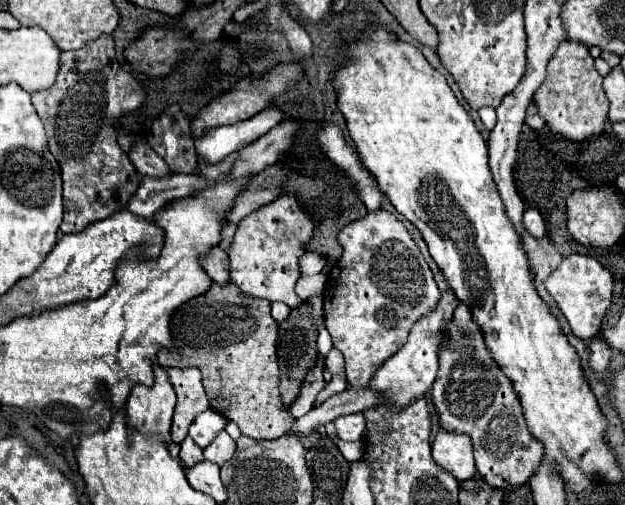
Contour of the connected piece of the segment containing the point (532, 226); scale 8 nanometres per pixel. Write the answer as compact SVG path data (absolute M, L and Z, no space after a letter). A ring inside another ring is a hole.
M529 208L529 210L525 212L523 224L525 224L525 230L527 230L533 238L539 240L539 238L545 236L545 222L543 222L541 214L537 212L537 208Z

